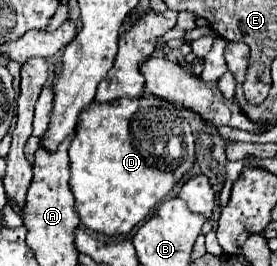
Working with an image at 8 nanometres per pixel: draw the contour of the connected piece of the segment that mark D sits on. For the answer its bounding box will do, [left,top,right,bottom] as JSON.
[68,96,196,236]

